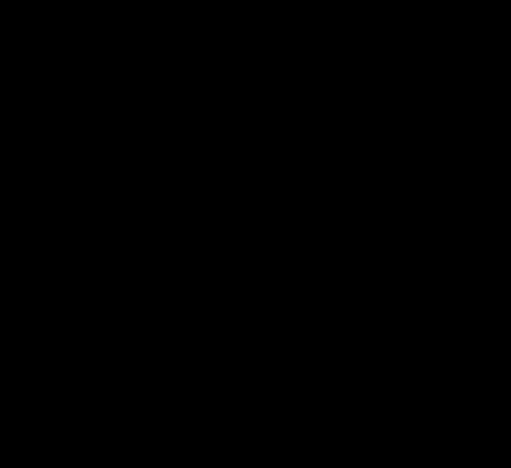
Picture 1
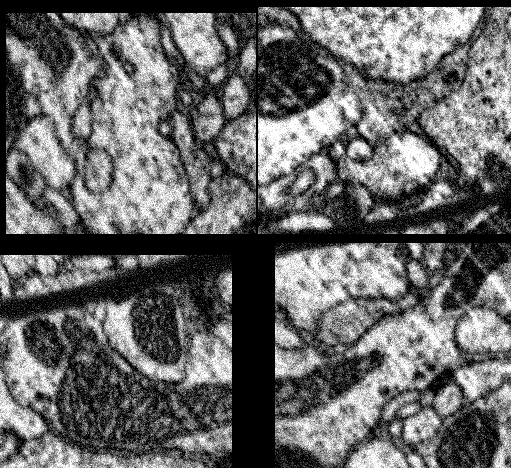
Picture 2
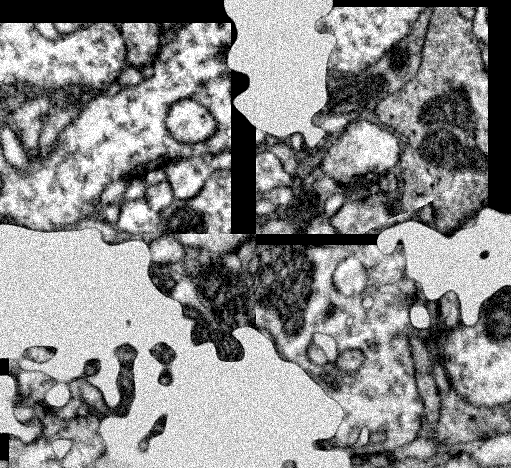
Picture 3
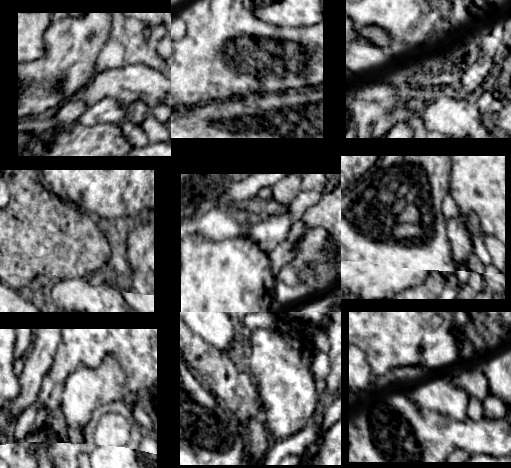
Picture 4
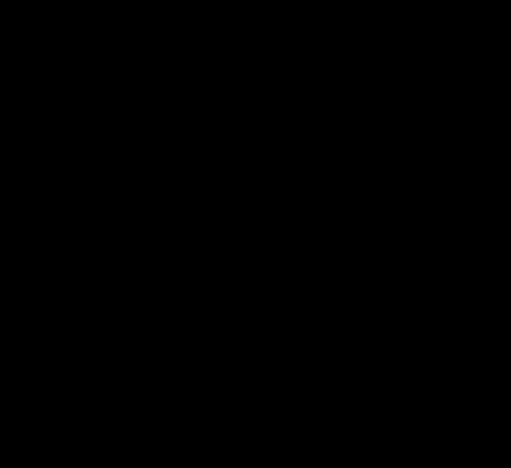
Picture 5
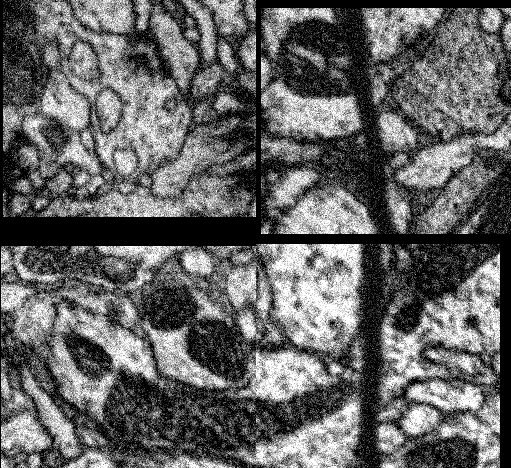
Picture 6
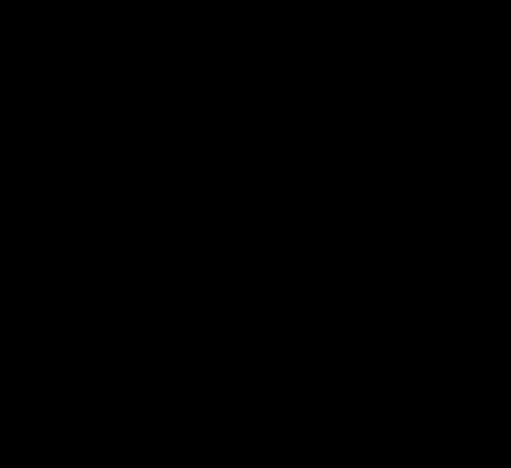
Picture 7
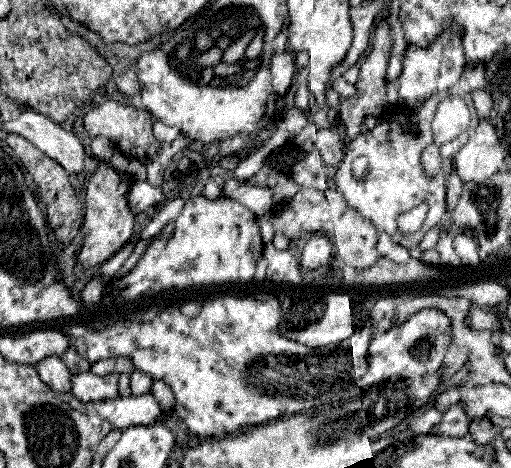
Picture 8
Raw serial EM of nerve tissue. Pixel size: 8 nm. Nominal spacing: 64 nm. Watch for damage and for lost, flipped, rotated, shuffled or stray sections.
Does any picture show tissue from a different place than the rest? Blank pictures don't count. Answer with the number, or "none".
none

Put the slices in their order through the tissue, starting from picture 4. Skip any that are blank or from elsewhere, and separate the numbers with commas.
4, 8, 6, 2, 3

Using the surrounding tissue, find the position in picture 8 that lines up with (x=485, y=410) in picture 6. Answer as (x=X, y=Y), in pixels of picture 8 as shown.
(x=2, y=367)

